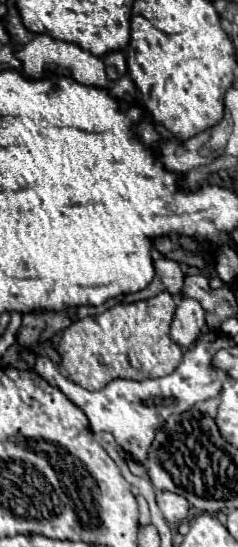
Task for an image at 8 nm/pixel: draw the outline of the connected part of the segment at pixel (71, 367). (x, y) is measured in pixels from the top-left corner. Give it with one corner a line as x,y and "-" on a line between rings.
169,292
135,304
119,304
99,316
73,322
61,336
59,356
69,378
87,388
101,390
115,378
147,380
171,374
181,362
181,348
169,340
169,326
175,316
175,300

